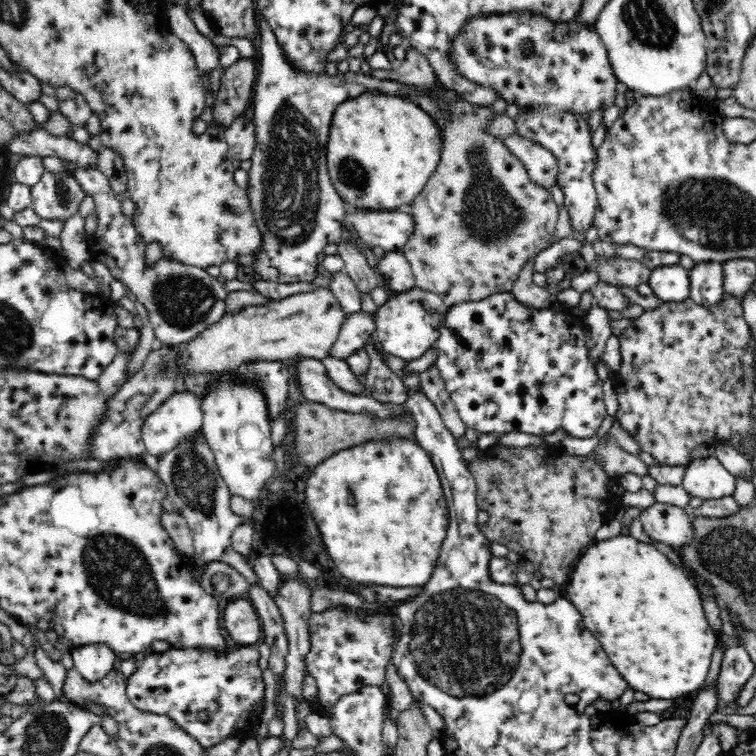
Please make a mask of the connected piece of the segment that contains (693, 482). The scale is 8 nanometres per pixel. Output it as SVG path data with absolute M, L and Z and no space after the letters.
M716 457L692 462L683 479L686 492L702 499L731 496L735 484L736 477L730 475Z

